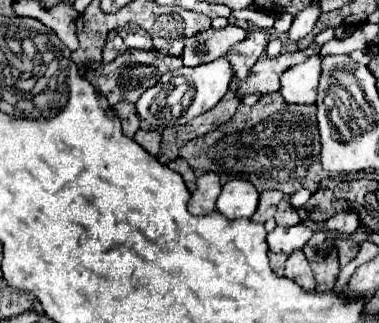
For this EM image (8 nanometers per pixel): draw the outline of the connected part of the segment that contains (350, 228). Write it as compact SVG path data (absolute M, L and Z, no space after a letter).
M340 211L340 213L334 213L328 221L326 221L326 227L330 231L336 231L336 233L342 233L342 235L350 235L358 229L358 215L354 211Z

